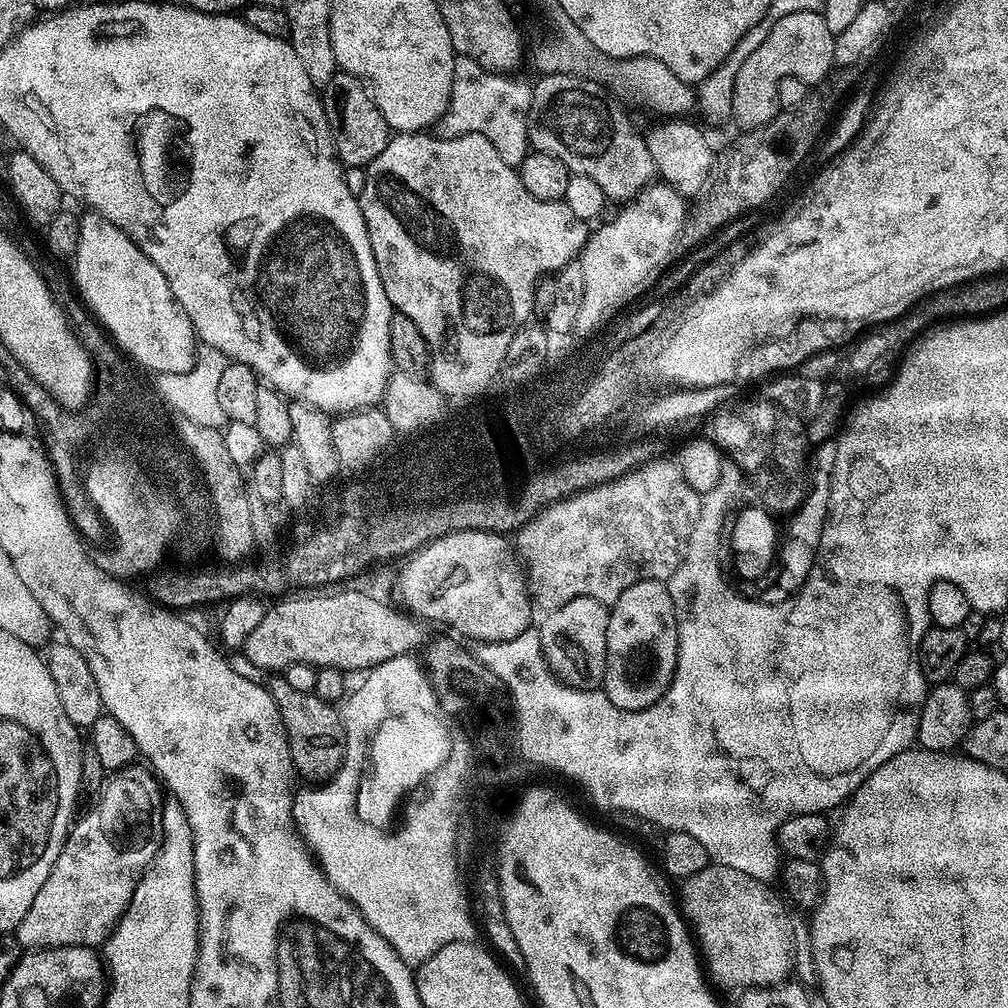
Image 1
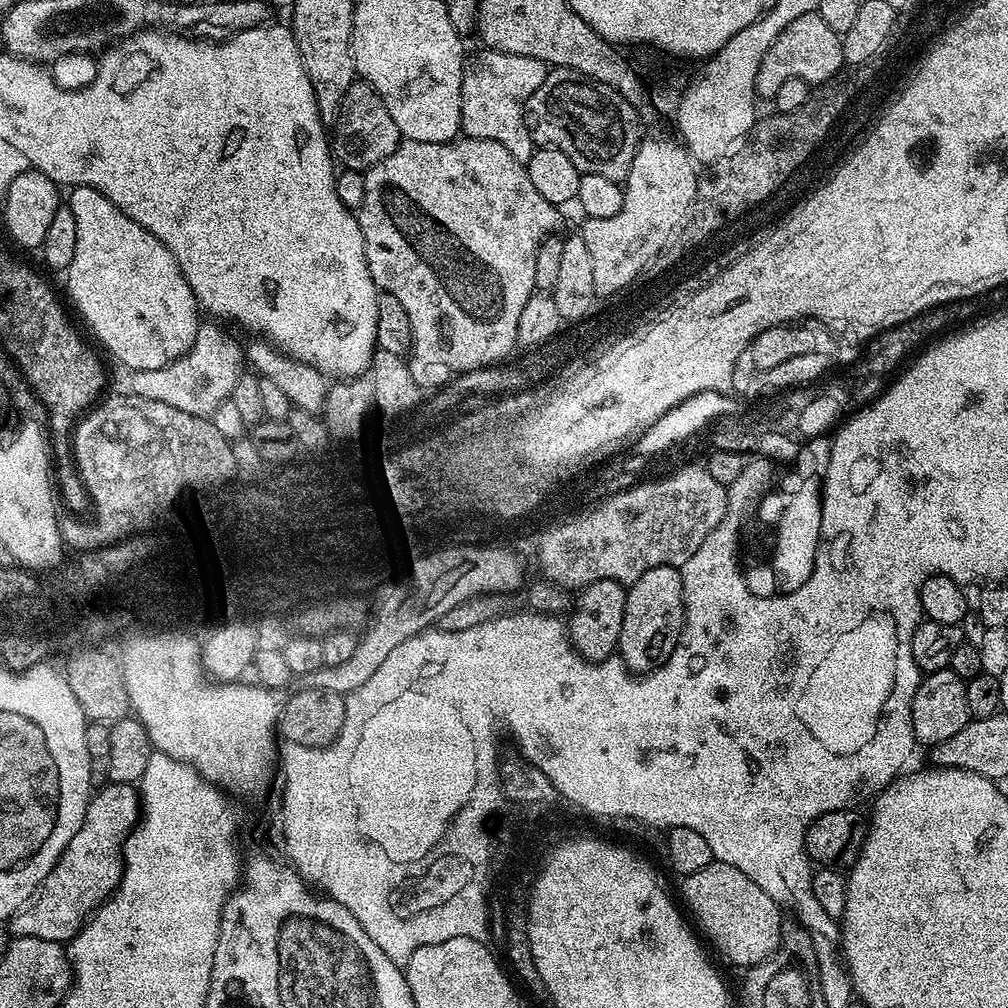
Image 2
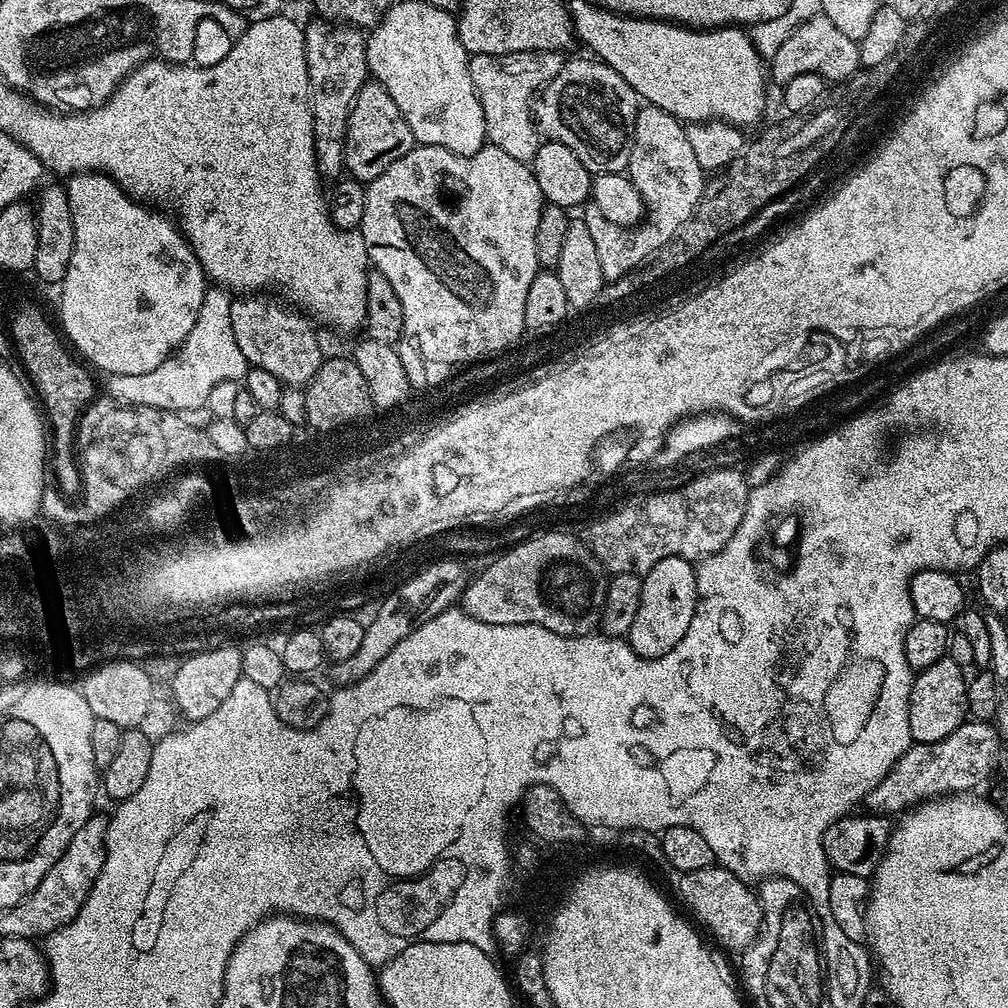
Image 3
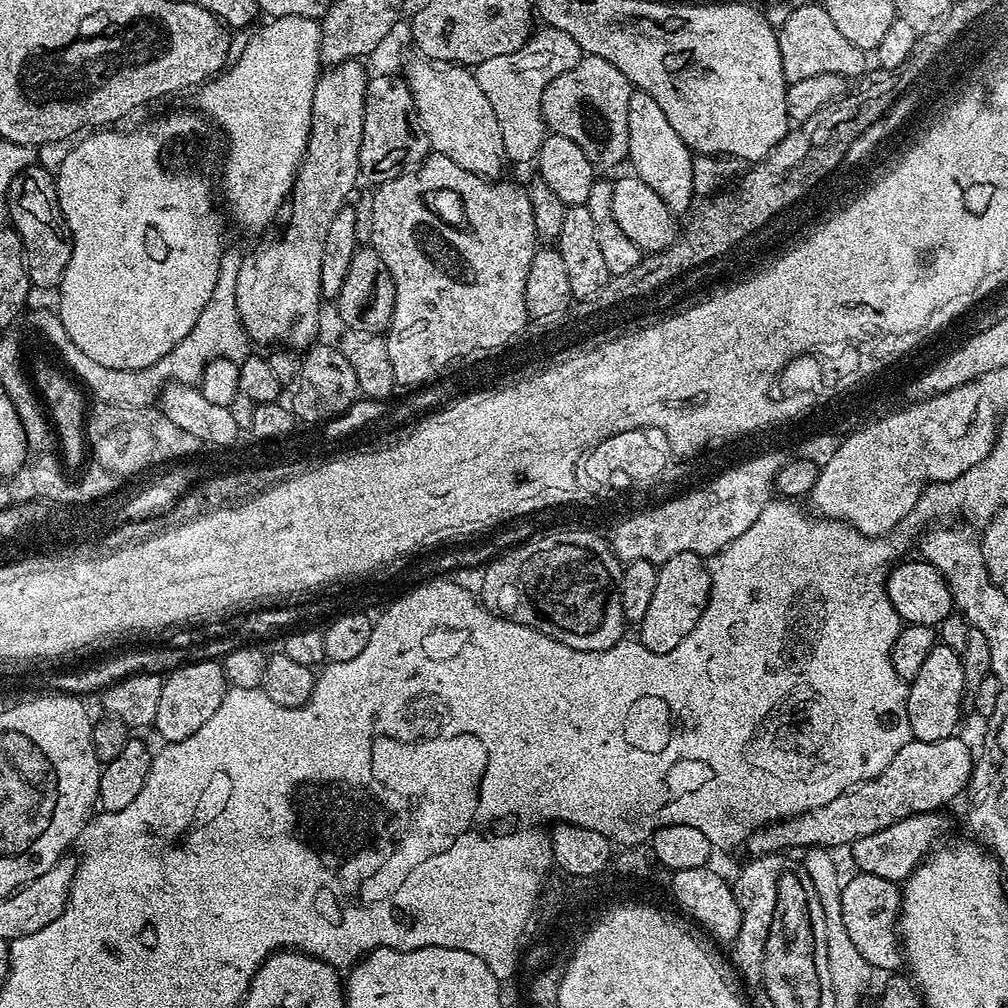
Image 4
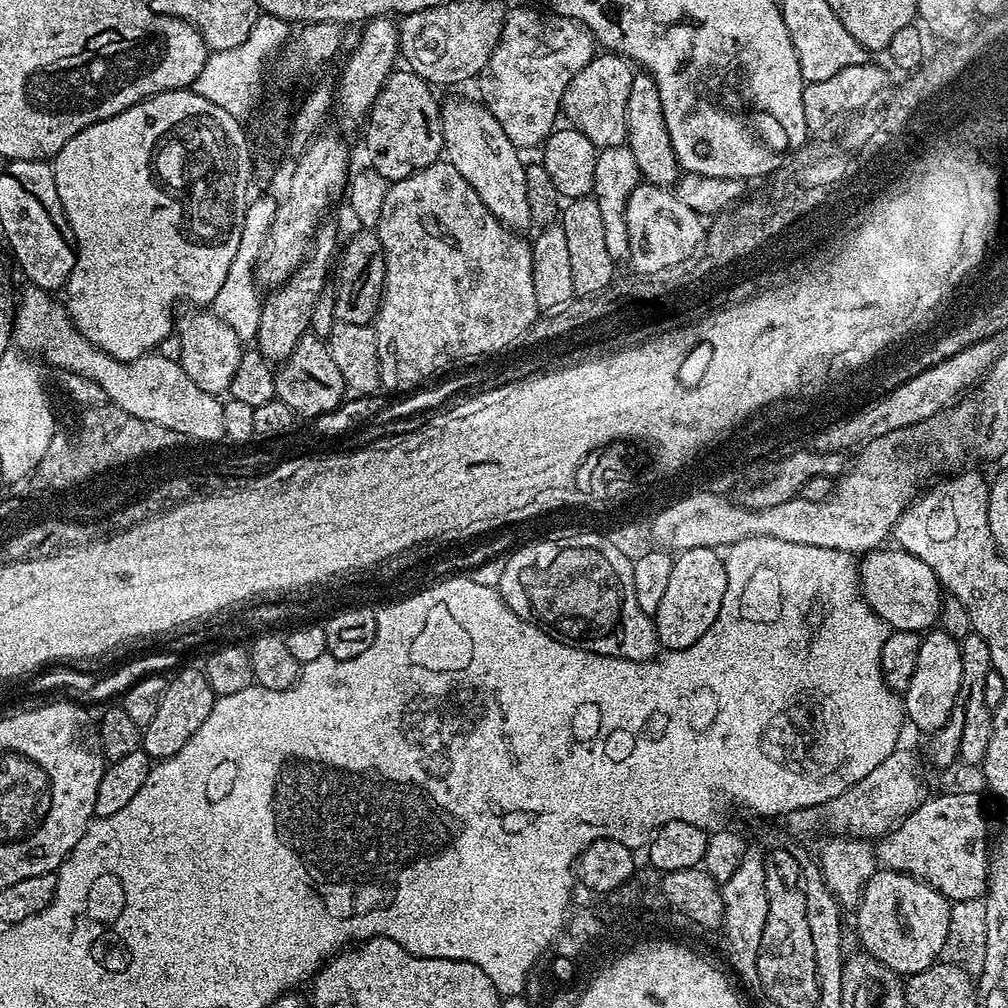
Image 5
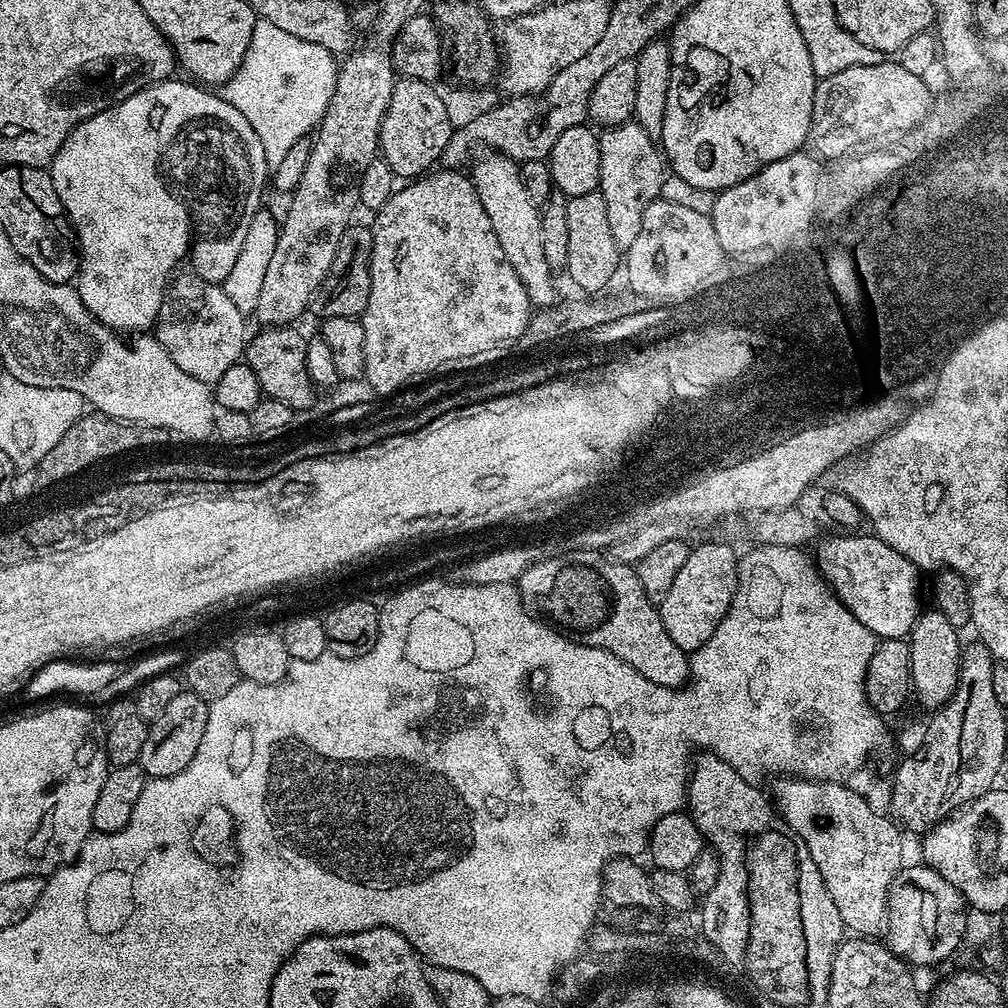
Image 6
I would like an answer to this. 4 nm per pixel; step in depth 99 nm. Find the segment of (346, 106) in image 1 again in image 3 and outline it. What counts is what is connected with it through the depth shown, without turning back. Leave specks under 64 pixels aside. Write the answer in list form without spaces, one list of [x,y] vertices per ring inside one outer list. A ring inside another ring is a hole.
[[[364,84],[362,90],[358,90],[358,98],[348,119],[348,137],[344,143],[345,169],[357,181],[367,182],[390,170],[390,166],[394,166],[402,154],[414,147],[417,147],[414,134],[410,134],[410,126],[406,126],[406,118],[402,118],[402,110],[398,110],[394,98],[386,94],[381,84]]]

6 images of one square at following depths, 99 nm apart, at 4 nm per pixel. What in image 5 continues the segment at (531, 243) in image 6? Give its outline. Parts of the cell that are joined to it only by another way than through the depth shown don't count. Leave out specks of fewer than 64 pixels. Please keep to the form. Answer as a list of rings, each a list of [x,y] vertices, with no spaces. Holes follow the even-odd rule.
[[[476,98],[448,101],[445,99],[440,109],[440,117],[444,131],[443,155],[446,157],[447,163],[452,164],[454,170],[458,170],[458,174],[462,174],[462,178],[466,178],[466,182],[470,182],[474,194],[478,194],[478,198],[482,198],[486,210],[490,210],[490,214],[494,214],[494,218],[498,218],[504,227],[513,230],[531,229],[533,223],[530,218],[530,202],[526,198],[525,161],[520,160],[521,153],[510,142],[510,138],[506,138],[506,130],[502,130],[502,126],[498,126],[498,118],[494,118],[494,114],[490,114],[490,110]]]

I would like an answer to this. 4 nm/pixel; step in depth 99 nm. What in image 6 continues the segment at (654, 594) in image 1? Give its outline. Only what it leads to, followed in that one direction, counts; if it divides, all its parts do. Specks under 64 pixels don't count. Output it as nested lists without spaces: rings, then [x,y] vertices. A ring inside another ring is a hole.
[[[712,540],[689,551],[686,563],[682,565],[682,570],[678,570],[666,598],[658,605],[666,634],[674,638],[682,651],[689,654],[697,652],[708,641],[710,634],[718,630],[718,622],[722,622],[730,610],[739,573],[738,552],[736,556],[735,550],[728,544]]]

